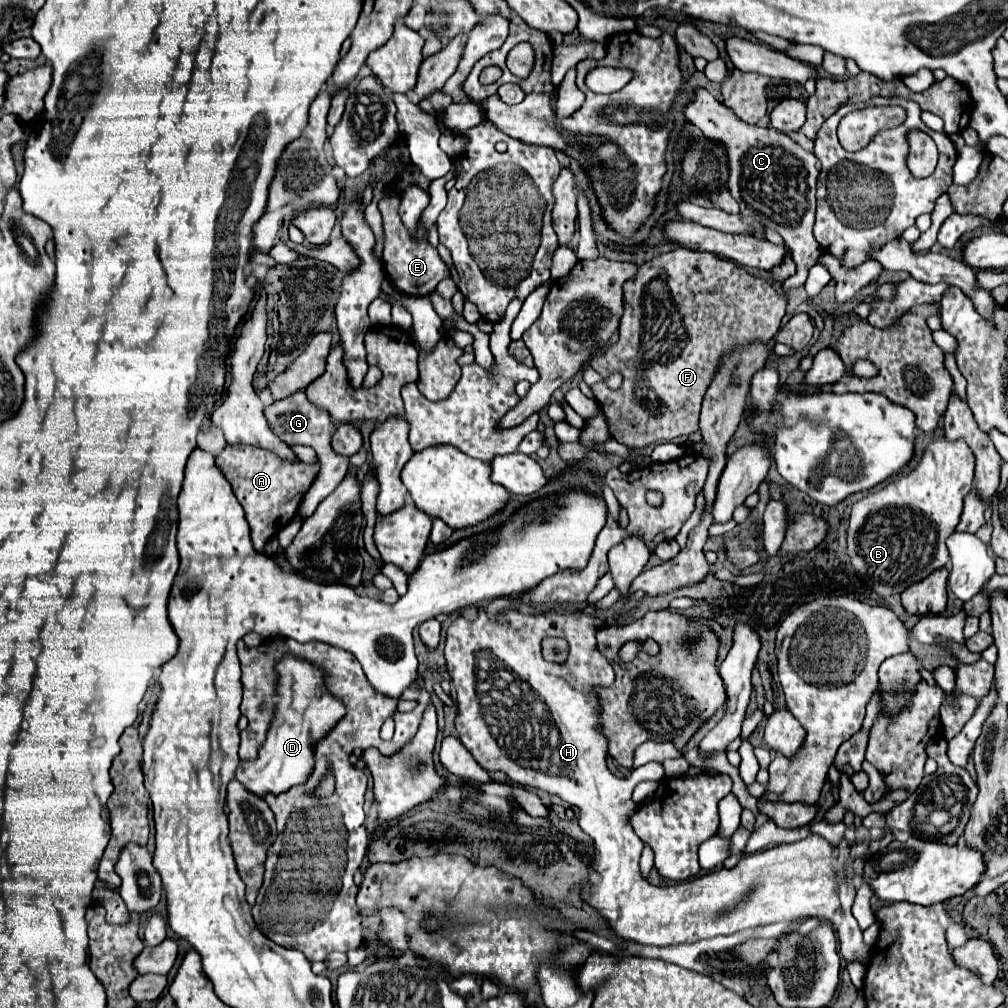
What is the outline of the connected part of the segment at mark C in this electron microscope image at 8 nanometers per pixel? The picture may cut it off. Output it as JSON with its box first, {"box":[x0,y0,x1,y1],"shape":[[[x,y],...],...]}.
{"box":[683,88,821,294],"shape":[[[695,88],[693,100],[683,108],[685,118],[697,126],[707,138],[721,142],[729,156],[729,192],[741,206],[743,218],[773,228],[781,234],[785,244],[793,250],[797,274],[781,284],[783,294],[799,288],[807,280],[809,268],[821,256],[821,246],[813,236],[815,222],[815,182],[817,182],[817,156],[801,148],[787,134],[775,128],[745,124],[725,104],[713,98],[705,88]]]}

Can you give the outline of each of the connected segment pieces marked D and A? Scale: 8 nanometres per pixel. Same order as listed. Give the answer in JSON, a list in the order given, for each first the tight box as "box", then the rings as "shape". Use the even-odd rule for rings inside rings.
[{"box":[237,656,345,796],"shape":[[[285,656],[277,664],[279,684],[277,684],[277,710],[275,720],[269,728],[267,740],[259,750],[255,762],[241,762],[237,768],[237,780],[257,796],[265,796],[267,792],[281,794],[295,784],[307,780],[313,770],[313,746],[321,740],[345,714],[345,706],[341,700],[333,698],[325,690],[323,674],[313,668],[313,664],[297,660],[293,656]]]},{"box":[217,444,319,552],"shape":[[[243,444],[227,446],[217,456],[217,466],[231,482],[233,492],[245,510],[245,518],[251,526],[251,540],[255,550],[259,552],[263,552],[263,544],[267,540],[271,540],[285,524],[291,522],[305,492],[309,490],[319,472],[319,466],[307,466],[303,462],[287,464],[267,450]]]}]

